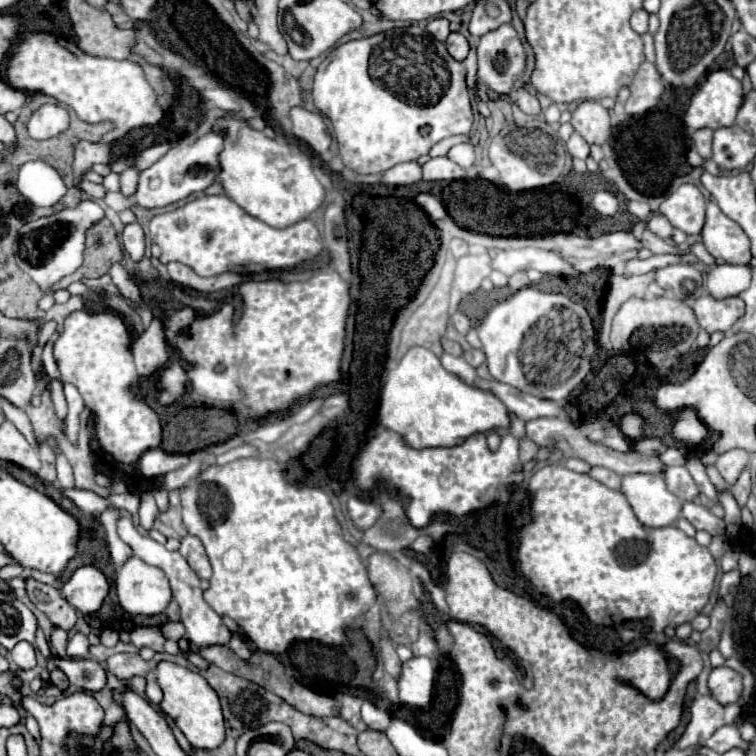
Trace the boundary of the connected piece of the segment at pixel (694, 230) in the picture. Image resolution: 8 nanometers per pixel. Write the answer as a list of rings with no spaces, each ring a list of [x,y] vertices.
[[[693,184],[679,186],[679,190],[659,206],[659,212],[687,234],[699,234],[705,226],[705,198]]]

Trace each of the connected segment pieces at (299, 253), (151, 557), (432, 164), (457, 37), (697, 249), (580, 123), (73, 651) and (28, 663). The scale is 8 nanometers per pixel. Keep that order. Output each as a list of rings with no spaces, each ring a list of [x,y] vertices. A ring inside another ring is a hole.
[[[225,194],[219,196],[199,196],[173,212],[157,214],[151,220],[151,238],[161,248],[161,264],[169,262],[181,262],[189,268],[193,268],[199,276],[217,276],[223,272],[239,272],[239,274],[251,274],[259,270],[287,270],[293,268],[305,260],[313,260],[323,250],[323,238],[317,230],[317,226],[305,218],[285,228],[271,228],[269,224],[251,218],[247,212],[237,208]]]
[[[121,518],[119,524],[117,524],[117,532],[119,532],[119,538],[123,542],[127,542],[131,548],[133,548],[133,554],[139,556],[143,562],[151,564],[151,566],[157,566],[161,568],[169,582],[171,582],[171,590],[173,590],[173,598],[177,600],[179,608],[181,608],[181,624],[185,626],[185,636],[191,644],[195,644],[197,648],[203,648],[203,646],[213,646],[213,644],[227,644],[229,638],[231,638],[231,632],[229,628],[223,624],[221,616],[217,616],[209,604],[205,602],[203,598],[203,590],[201,590],[201,584],[199,584],[199,576],[191,570],[191,566],[187,564],[187,560],[179,554],[179,552],[169,552],[163,544],[155,542],[151,536],[143,534],[141,530],[137,530],[129,518]]]
[[[431,158],[423,164],[423,180],[437,182],[437,180],[461,180],[465,178],[465,170],[459,164],[453,164],[449,158]]]
[[[451,32],[449,38],[445,40],[445,46],[447,46],[449,54],[451,54],[455,60],[459,60],[459,62],[463,62],[463,60],[467,58],[467,54],[469,54],[469,42],[467,42],[465,36],[459,34],[459,32]]]
[[[693,244],[693,246],[691,246],[691,250],[693,250],[693,254],[695,254],[701,262],[705,262],[705,264],[707,264],[707,266],[711,266],[711,268],[715,266],[715,258],[707,252],[707,248],[705,248],[703,244]]]
[[[587,100],[577,106],[571,118],[571,126],[589,142],[603,146],[609,140],[611,132],[611,122],[609,122],[609,112],[597,102],[597,100]]]
[[[77,632],[77,634],[69,640],[69,644],[67,644],[67,656],[69,656],[69,658],[75,658],[75,656],[87,654],[87,652],[89,652],[89,640],[87,640],[85,634]]]
[[[21,642],[11,650],[11,658],[19,668],[29,670],[35,666],[35,648],[29,642]]]

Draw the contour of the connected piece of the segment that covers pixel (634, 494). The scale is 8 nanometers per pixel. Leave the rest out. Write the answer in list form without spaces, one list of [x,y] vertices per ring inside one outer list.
[[[657,474],[623,476],[621,492],[645,526],[671,526],[681,514],[681,500],[667,490],[665,480]]]

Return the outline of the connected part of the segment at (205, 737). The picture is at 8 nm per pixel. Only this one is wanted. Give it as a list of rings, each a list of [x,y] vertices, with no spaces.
[[[159,662],[155,674],[157,674],[157,682],[163,690],[163,700],[159,704],[161,712],[167,714],[169,718],[173,718],[175,726],[185,734],[185,738],[189,740],[189,744],[193,748],[201,748],[201,750],[217,748],[225,738],[223,714],[221,714],[219,698],[213,692],[213,688],[209,688],[205,678],[201,674],[191,672],[189,668],[183,668],[173,662]]]

